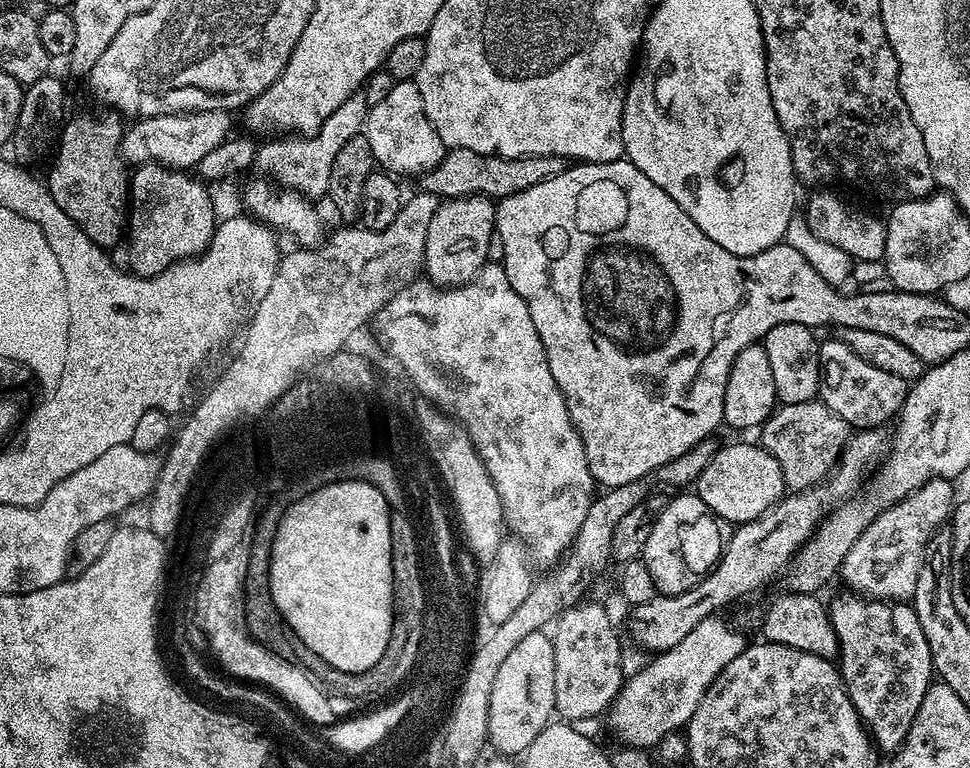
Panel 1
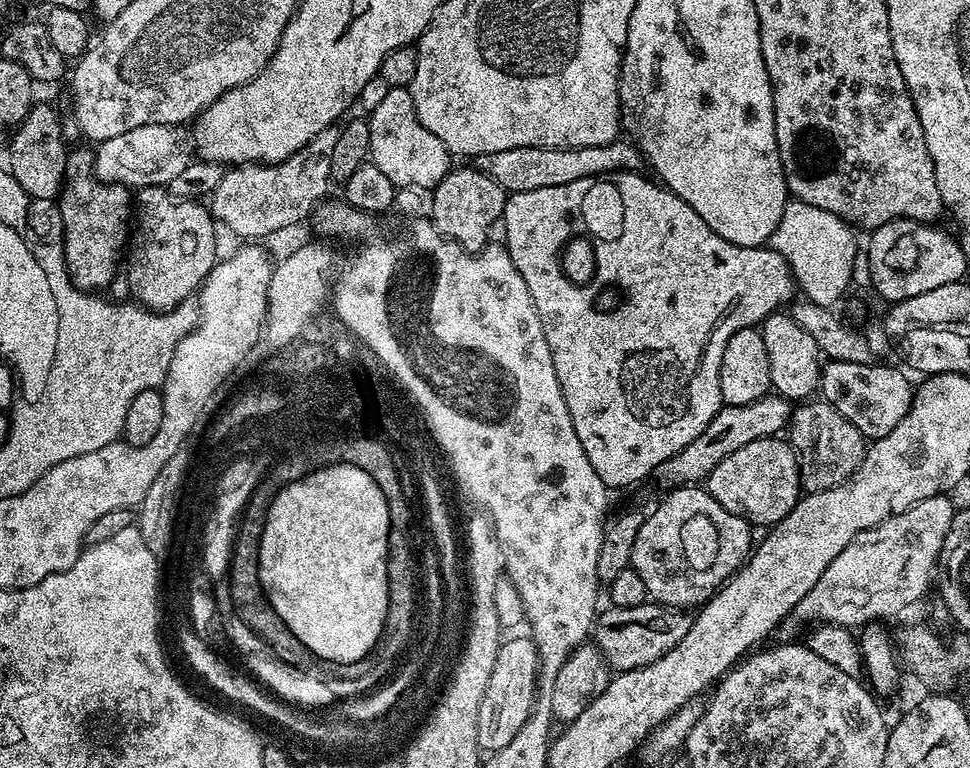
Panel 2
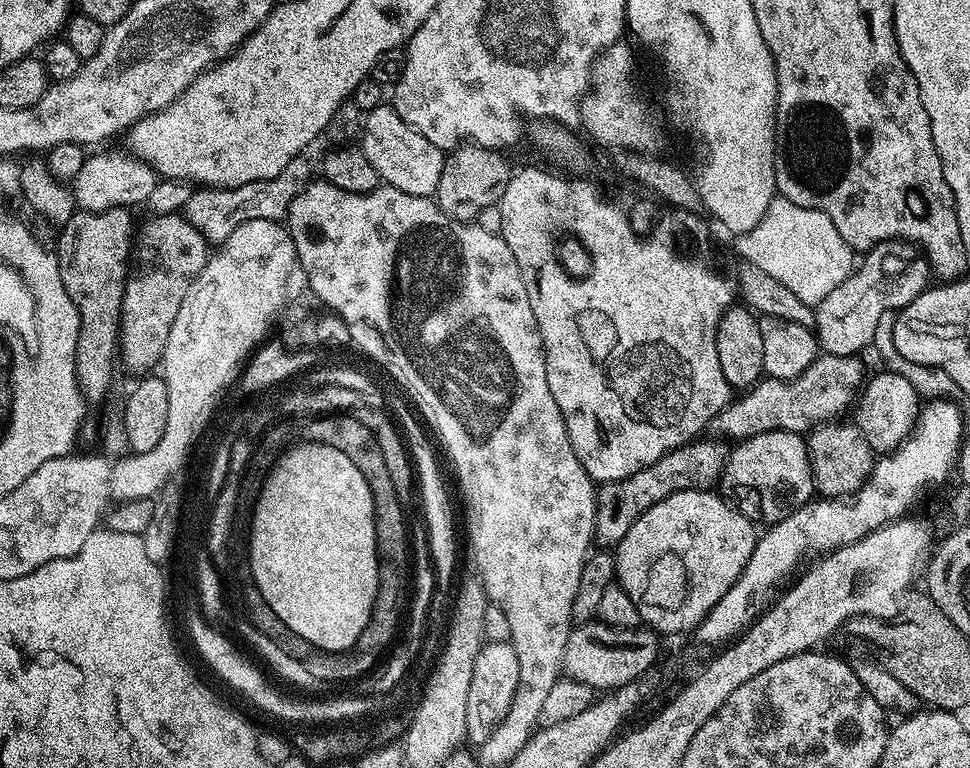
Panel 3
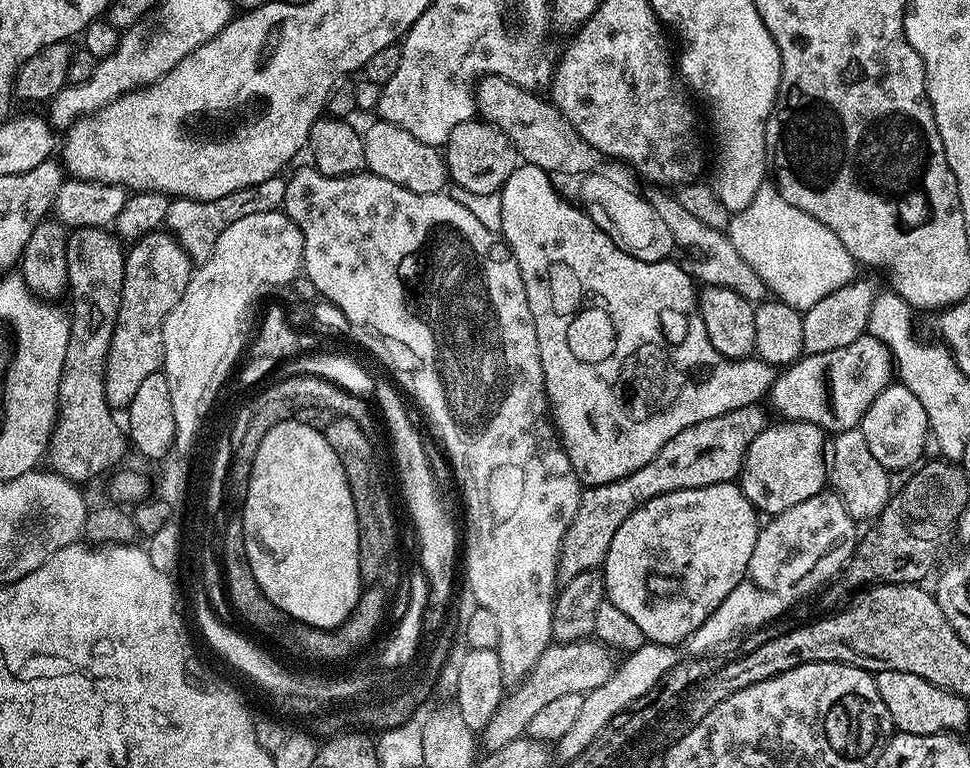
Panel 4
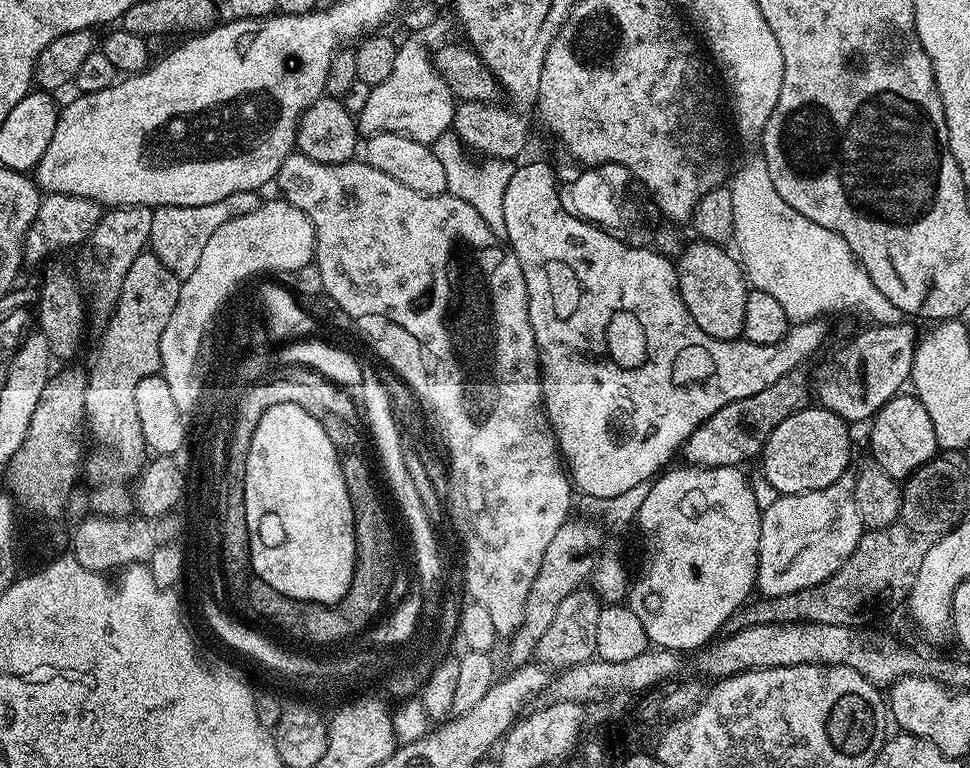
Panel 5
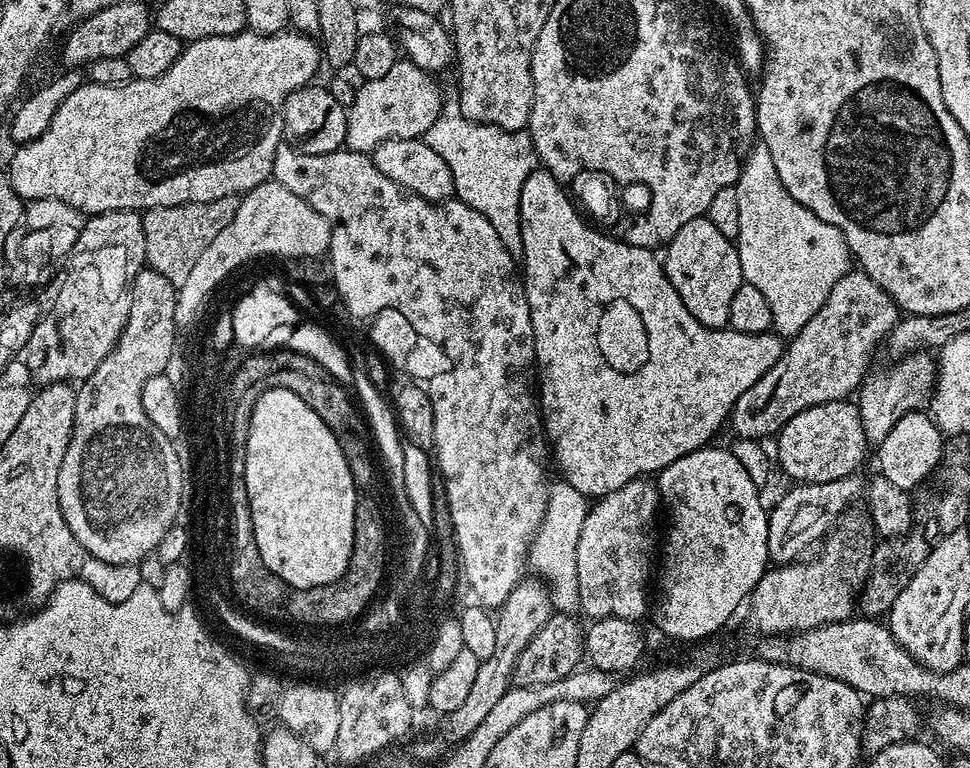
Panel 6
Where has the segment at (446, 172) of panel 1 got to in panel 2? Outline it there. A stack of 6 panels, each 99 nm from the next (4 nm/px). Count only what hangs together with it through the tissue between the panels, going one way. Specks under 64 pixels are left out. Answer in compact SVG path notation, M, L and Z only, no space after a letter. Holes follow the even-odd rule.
M618 138L606 146L581 148L522 146L514 150L498 150L494 154L475 157L474 164L480 171L494 178L494 182L498 182L498 186L502 186L505 192L511 194L526 190L542 190L542 186L566 186L566 182L578 182L578 178L605 176L607 172L640 172L642 157L635 143Z

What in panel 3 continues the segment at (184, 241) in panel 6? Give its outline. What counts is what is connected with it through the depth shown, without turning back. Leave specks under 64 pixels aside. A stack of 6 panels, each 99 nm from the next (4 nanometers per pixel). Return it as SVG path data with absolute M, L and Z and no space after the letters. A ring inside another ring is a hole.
M297 158L291 160L286 170L282 170L282 174L269 180L250 182L237 188L197 187L192 193L190 202L186 202L182 209L182 215L204 235L209 245L219 246L235 228L242 226L242 222L250 222L254 218L283 221L288 215L290 202L309 180L307 162L304 158Z

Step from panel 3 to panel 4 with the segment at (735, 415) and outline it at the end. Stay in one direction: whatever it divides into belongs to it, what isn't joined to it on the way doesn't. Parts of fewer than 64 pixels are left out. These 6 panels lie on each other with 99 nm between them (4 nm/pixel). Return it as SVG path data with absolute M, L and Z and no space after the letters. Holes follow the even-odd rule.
M870 335L859 336L850 346L842 346L842 350L826 350L826 354L805 354L800 359L787 365L777 375L766 397L772 403L771 411L784 420L801 420L824 429L825 433L835 434L851 428L859 428L866 410L870 410L870 402L882 394L894 380L892 351L887 344L878 342L878 338Z

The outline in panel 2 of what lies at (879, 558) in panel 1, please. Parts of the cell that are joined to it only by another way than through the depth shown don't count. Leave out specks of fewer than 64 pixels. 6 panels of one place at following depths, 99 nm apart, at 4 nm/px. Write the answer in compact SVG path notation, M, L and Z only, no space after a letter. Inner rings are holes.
M947 495L926 498L910 510L886 518L886 522L856 535L854 542L850 542L850 546L846 546L846 550L842 550L842 554L838 554L830 566L826 566L814 590L810 590L810 594L798 602L798 606L791 612L791 619L837 624L856 630L866 624L887 621L887 616L896 616L903 608L910 607L927 590L928 579L931 576L933 579L937 571L944 536L950 530L954 515L954 507L948 499Z

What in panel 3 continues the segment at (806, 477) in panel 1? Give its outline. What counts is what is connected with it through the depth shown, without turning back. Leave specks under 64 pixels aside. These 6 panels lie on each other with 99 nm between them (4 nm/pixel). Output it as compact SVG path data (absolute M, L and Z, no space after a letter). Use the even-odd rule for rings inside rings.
M829 422L817 424L807 433L808 457L812 467L812 482L815 491L824 498L848 498L857 492L872 472L874 453L862 438L855 423Z

